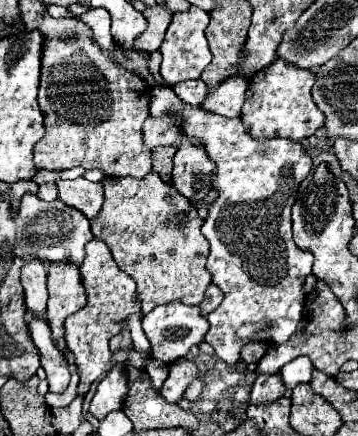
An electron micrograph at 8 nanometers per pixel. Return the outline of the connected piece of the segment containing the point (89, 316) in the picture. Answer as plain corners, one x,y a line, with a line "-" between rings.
93,239
87,243
85,251
87,253
79,267
79,273
81,273
81,283
87,293
87,303
83,309
73,313
73,317
65,319
65,341
67,341
67,347
75,355
75,365
81,377
79,395
87,393
89,385
107,371
107,365
111,359
109,339
123,331
125,319
129,319
135,313
141,313
141,301
137,299
135,281
133,277
129,277
117,267
107,243

